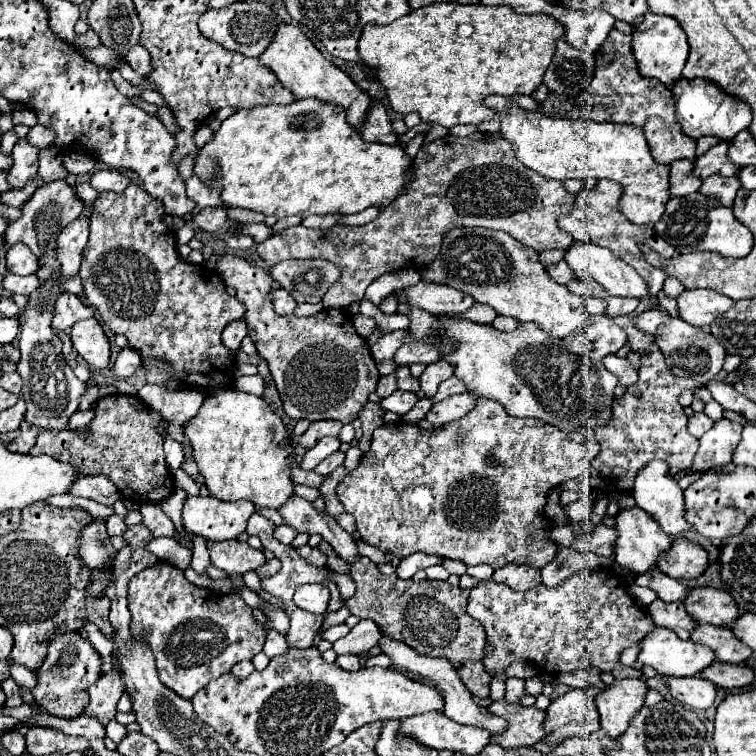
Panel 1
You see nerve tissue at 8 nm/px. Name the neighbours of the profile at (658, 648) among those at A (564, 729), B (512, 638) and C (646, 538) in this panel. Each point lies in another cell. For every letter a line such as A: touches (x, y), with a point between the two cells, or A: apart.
A: apart
B: touches (645, 634)
C: apart

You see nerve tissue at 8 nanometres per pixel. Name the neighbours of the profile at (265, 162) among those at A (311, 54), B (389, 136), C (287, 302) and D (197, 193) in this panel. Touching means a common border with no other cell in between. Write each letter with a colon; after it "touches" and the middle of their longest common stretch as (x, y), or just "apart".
A: touches (335, 105)
B: touches (386, 143)
C: apart
D: touches (212, 188)

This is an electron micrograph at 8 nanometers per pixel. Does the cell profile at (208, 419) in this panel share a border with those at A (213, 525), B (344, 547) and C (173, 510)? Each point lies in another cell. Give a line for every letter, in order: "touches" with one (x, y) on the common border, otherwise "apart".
A: touches (233, 500)
B: touches (286, 501)
C: apart

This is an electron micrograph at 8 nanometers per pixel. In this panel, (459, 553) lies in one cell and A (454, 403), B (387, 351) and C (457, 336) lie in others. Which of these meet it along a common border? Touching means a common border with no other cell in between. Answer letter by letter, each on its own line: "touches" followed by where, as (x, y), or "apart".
A: touches (461, 416)
B: apart
C: touches (534, 417)

